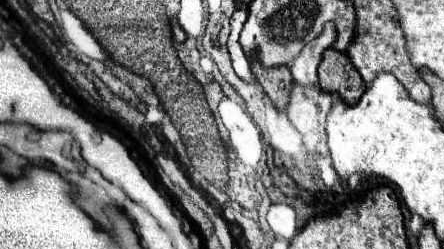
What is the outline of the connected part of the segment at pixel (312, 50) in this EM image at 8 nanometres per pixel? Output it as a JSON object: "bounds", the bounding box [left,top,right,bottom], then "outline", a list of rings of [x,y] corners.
{"bounds":[291,25,335,87],"outline":[[[327,25],[325,31],[315,41],[305,45],[305,49],[299,53],[299,57],[295,59],[295,63],[291,67],[291,75],[293,75],[295,85],[301,85],[301,87],[317,85],[317,67],[323,59],[325,49],[333,41],[335,41],[335,29],[333,29],[333,25]]]}

